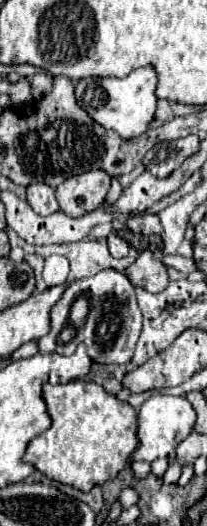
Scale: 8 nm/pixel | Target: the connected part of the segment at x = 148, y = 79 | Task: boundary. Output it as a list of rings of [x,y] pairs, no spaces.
[[[141,67],[131,71],[123,79],[117,77],[81,79],[75,83],[75,95],[77,95],[77,103],[99,125],[117,131],[121,139],[133,139],[143,135],[155,117],[155,109],[157,109],[155,87],[157,87],[157,71],[153,67]]]

